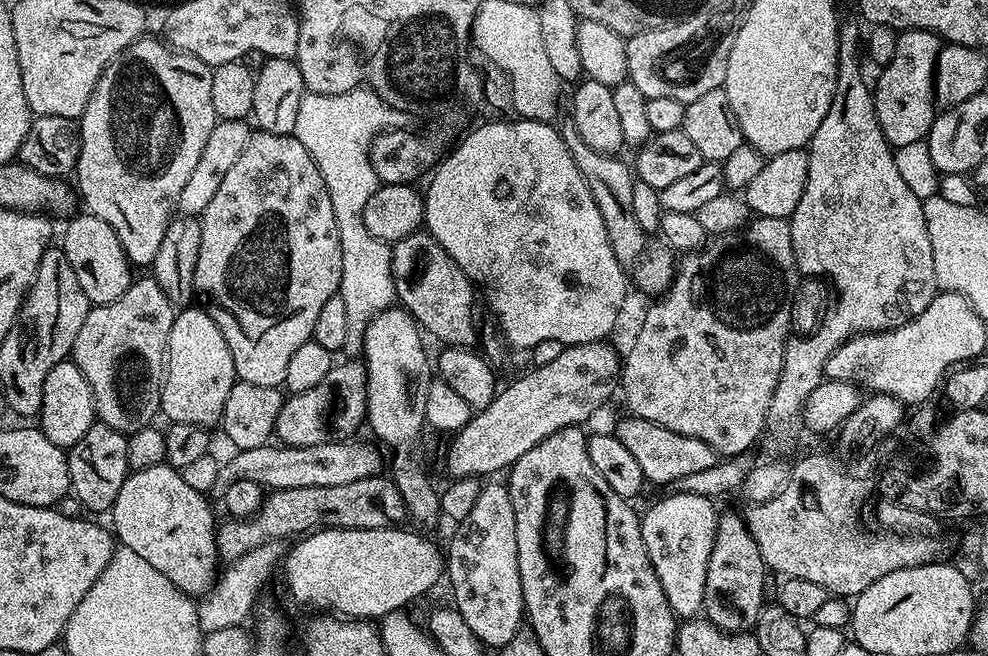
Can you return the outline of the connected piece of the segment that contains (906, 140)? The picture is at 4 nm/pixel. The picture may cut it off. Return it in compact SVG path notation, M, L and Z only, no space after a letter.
M917 28L901 31L896 37L894 58L879 69L880 77L874 80L878 126L893 149L923 141L936 120L934 81L941 47L942 41L934 32Z

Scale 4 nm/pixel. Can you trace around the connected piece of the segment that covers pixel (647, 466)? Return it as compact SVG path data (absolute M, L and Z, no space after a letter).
M641 416L628 419L630 420L624 420L614 428L614 435L622 442L622 446L626 446L626 450L630 450L630 454L634 454L634 459L638 466L642 466L642 474L649 485L669 486L676 478L683 478L686 474L699 474L718 463L718 453L706 446L706 442L698 442L698 438L666 430Z

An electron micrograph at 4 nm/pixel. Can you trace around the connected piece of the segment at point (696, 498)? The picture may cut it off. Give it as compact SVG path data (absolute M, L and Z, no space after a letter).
M698 494L665 495L640 516L642 542L673 612L680 618L696 618L704 607L706 572L716 542L718 511L711 499Z

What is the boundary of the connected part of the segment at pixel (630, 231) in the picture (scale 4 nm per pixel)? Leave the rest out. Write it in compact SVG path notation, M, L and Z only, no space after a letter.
M571 122L565 123L565 128L562 128L562 135L570 154L574 158L574 166L578 166L578 170L598 206L598 212L602 214L602 220L606 222L610 246L614 250L618 262L625 266L635 265L640 253L646 247L646 241L644 241L646 240L646 233L642 230L642 226L638 226L632 209L633 169L629 165L627 168L620 161L619 155L607 156L598 150L594 150L594 146L586 146L586 142L582 142L578 130Z

